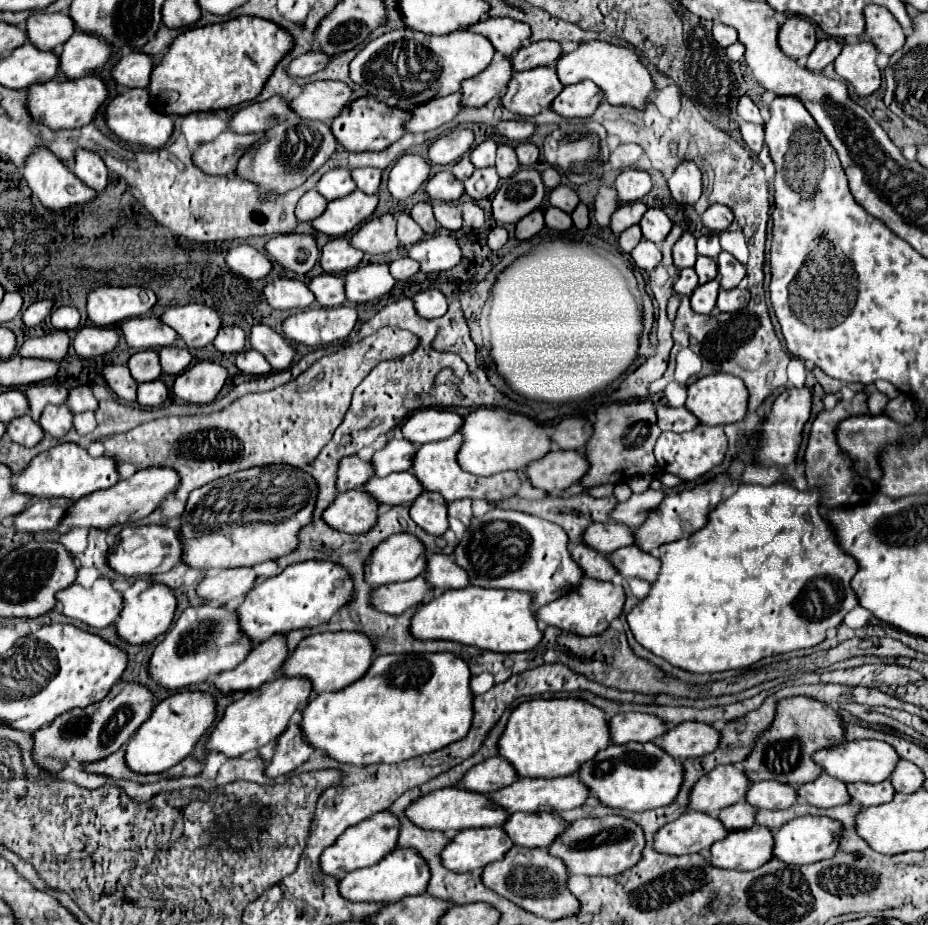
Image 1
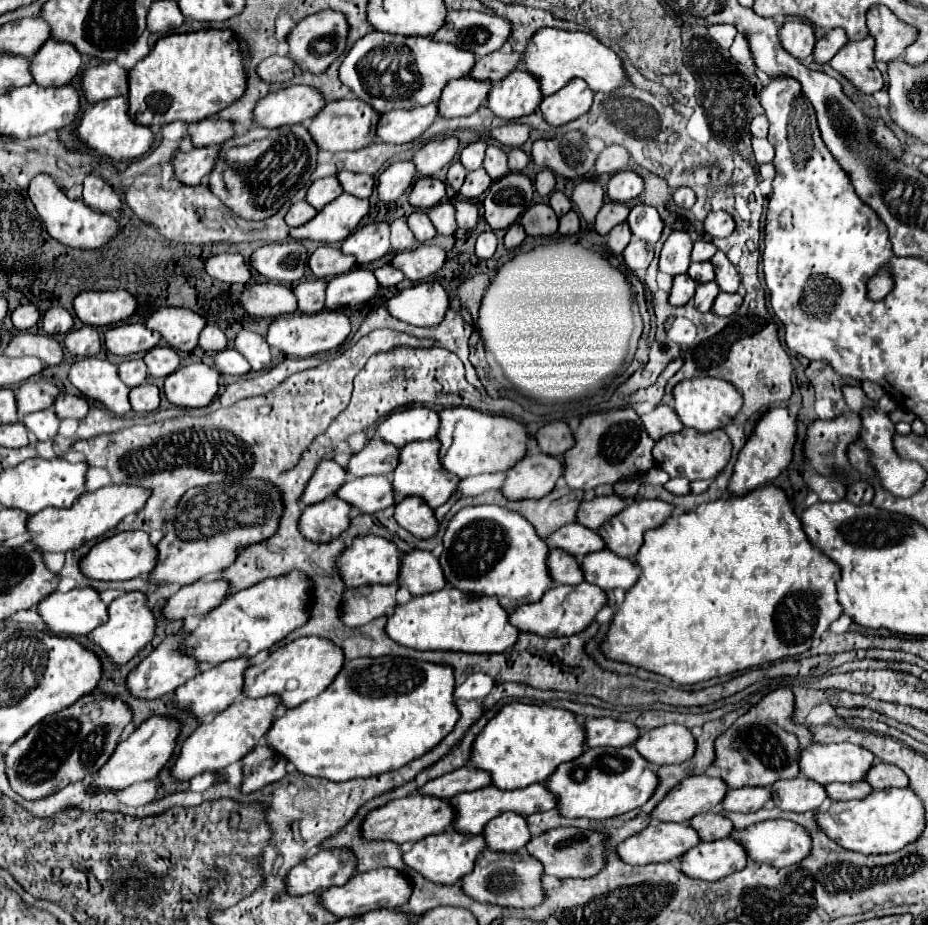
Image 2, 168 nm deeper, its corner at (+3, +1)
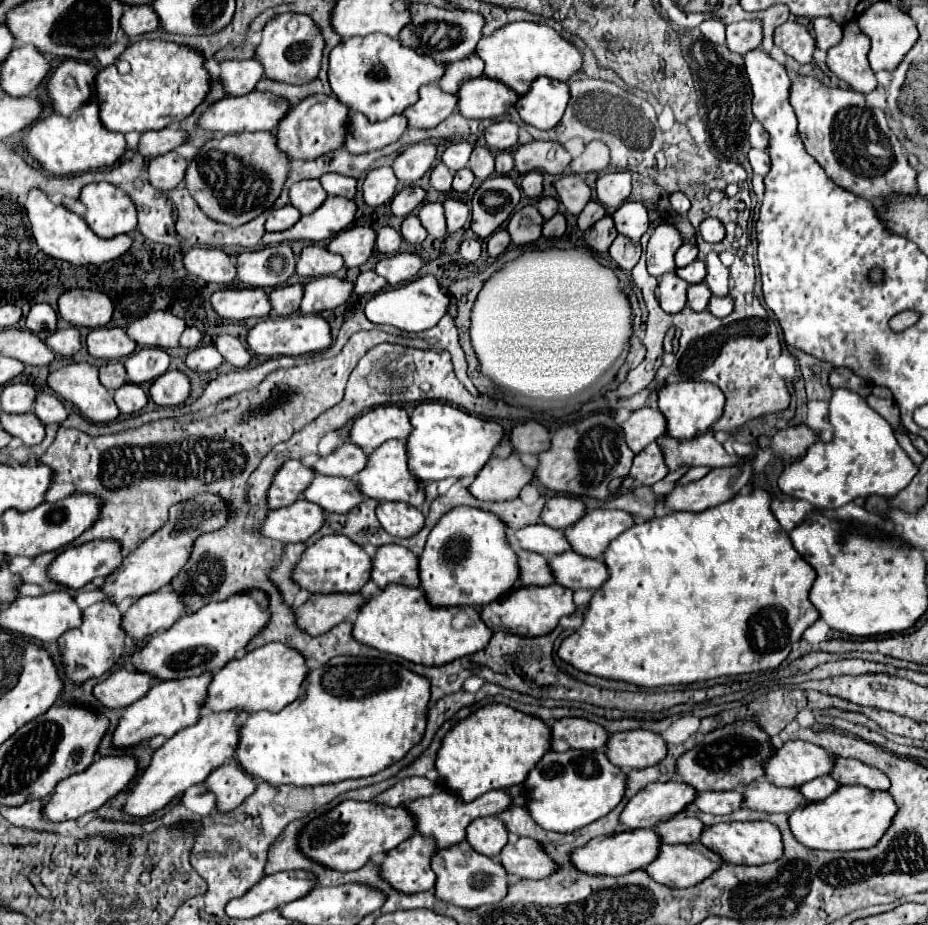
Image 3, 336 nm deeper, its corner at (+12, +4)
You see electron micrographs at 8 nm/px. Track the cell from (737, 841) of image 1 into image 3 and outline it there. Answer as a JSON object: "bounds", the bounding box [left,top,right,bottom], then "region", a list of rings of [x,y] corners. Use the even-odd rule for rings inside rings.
{"bounds":[644,842,720,888],"region":[[[700,842],[688,846],[662,844],[656,860],[644,870],[658,884],[668,888],[688,888],[708,878],[720,862],[720,856],[704,848]]]}

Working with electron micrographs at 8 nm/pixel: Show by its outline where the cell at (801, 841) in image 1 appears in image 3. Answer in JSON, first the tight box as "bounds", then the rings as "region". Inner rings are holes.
{"bounds":[700,822,782,866],"region":[[[728,822],[728,824],[708,826],[704,828],[700,842],[712,852],[716,852],[728,864],[754,866],[754,864],[766,864],[778,860],[782,856],[780,830],[770,822]]]}

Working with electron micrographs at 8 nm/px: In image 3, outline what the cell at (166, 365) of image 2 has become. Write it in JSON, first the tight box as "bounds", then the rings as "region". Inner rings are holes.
{"bounds":[124,348,170,384],"region":[[[142,348],[124,360],[126,376],[128,382],[132,384],[144,384],[156,380],[168,370],[168,364],[170,356],[158,348]]]}

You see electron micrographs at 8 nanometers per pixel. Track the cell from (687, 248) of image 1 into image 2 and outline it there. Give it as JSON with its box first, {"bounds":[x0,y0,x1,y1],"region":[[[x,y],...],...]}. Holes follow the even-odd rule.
{"bounds":[659,231,693,275],"region":[[[673,231],[663,245],[659,257],[659,269],[669,275],[687,273],[691,265],[691,249],[693,249],[691,237],[685,231]]]}

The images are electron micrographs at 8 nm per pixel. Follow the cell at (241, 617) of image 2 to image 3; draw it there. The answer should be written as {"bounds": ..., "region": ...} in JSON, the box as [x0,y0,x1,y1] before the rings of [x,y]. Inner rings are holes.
{"bounds":[130,592,268,680],"region":[[[240,592],[224,602],[212,602],[194,614],[182,616],[172,628],[158,632],[146,646],[130,656],[130,668],[150,674],[154,680],[180,680],[216,672],[242,650],[268,620],[268,604],[262,592]]]}

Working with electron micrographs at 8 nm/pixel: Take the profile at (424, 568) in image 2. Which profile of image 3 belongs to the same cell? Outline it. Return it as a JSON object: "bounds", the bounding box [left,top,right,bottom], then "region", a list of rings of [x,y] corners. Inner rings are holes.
{"bounds":[370,544,420,588],"region":[[[398,544],[380,546],[372,558],[370,580],[376,586],[396,582],[396,584],[416,588],[420,586],[416,564],[418,564],[418,556],[414,552],[408,552],[408,548]]]}

